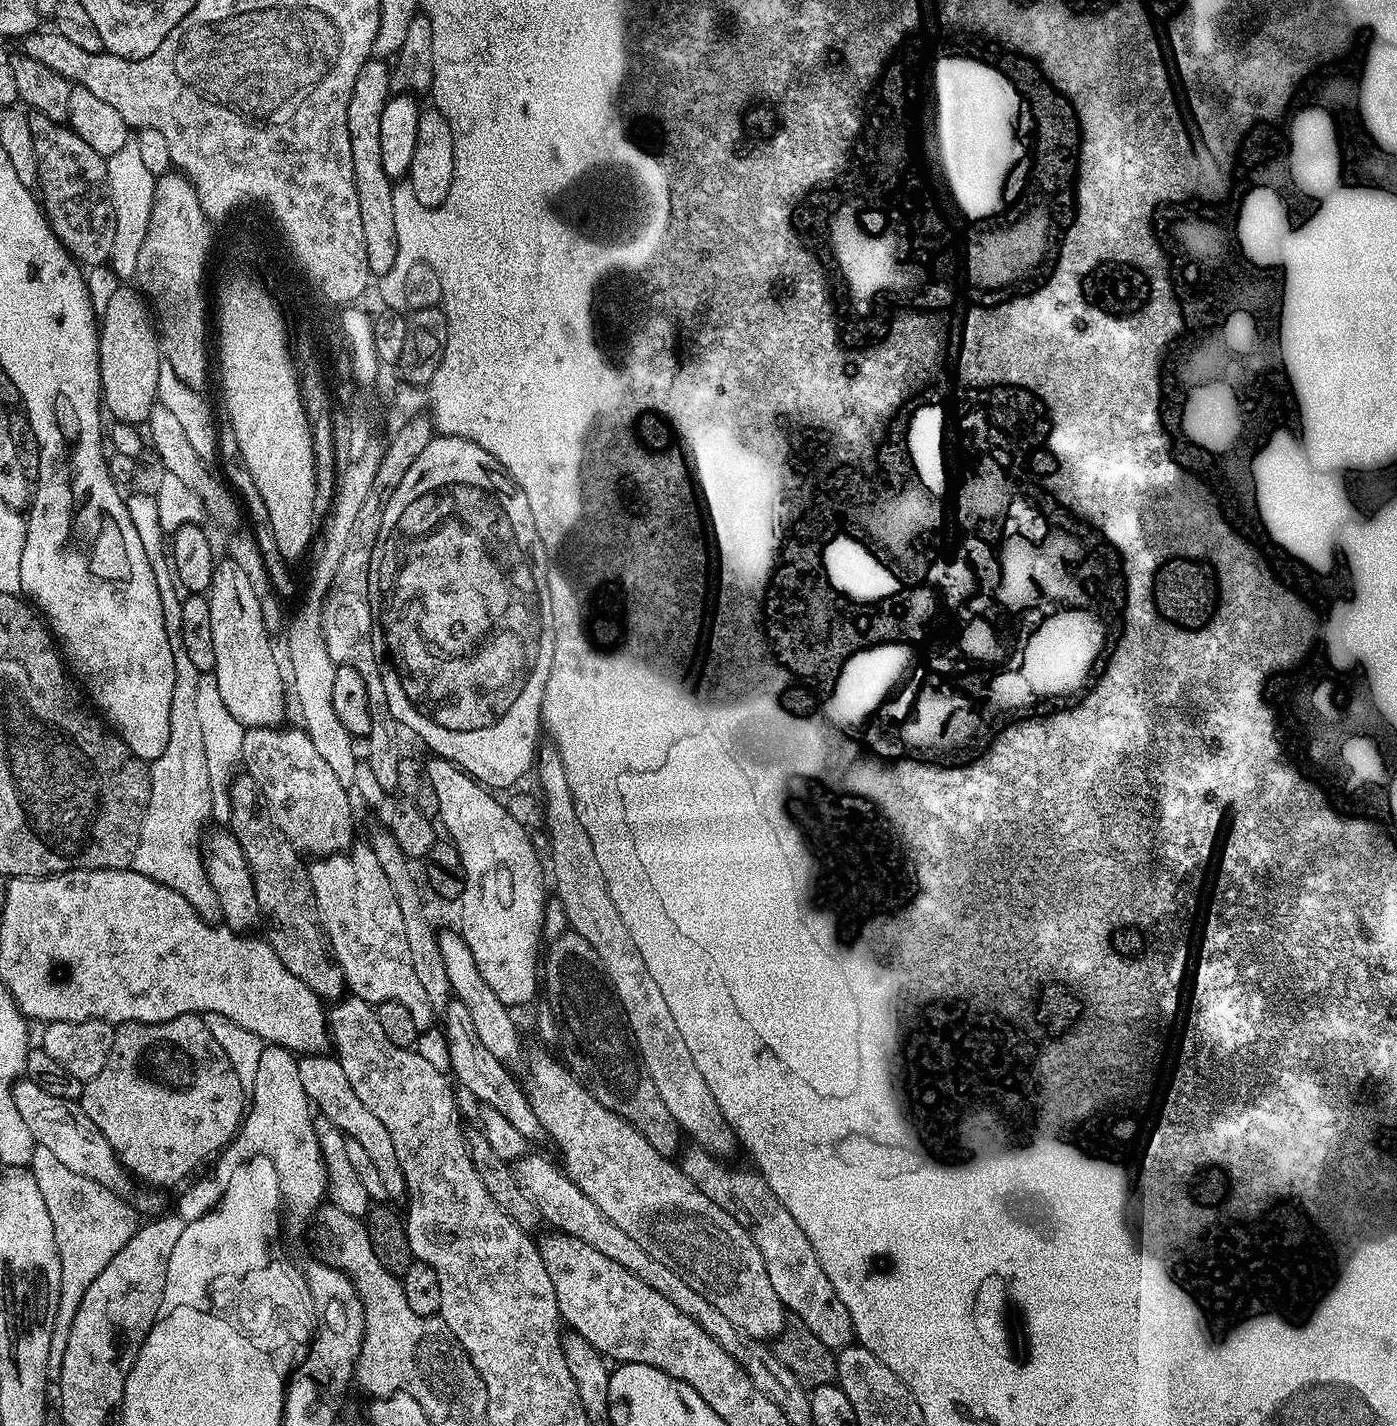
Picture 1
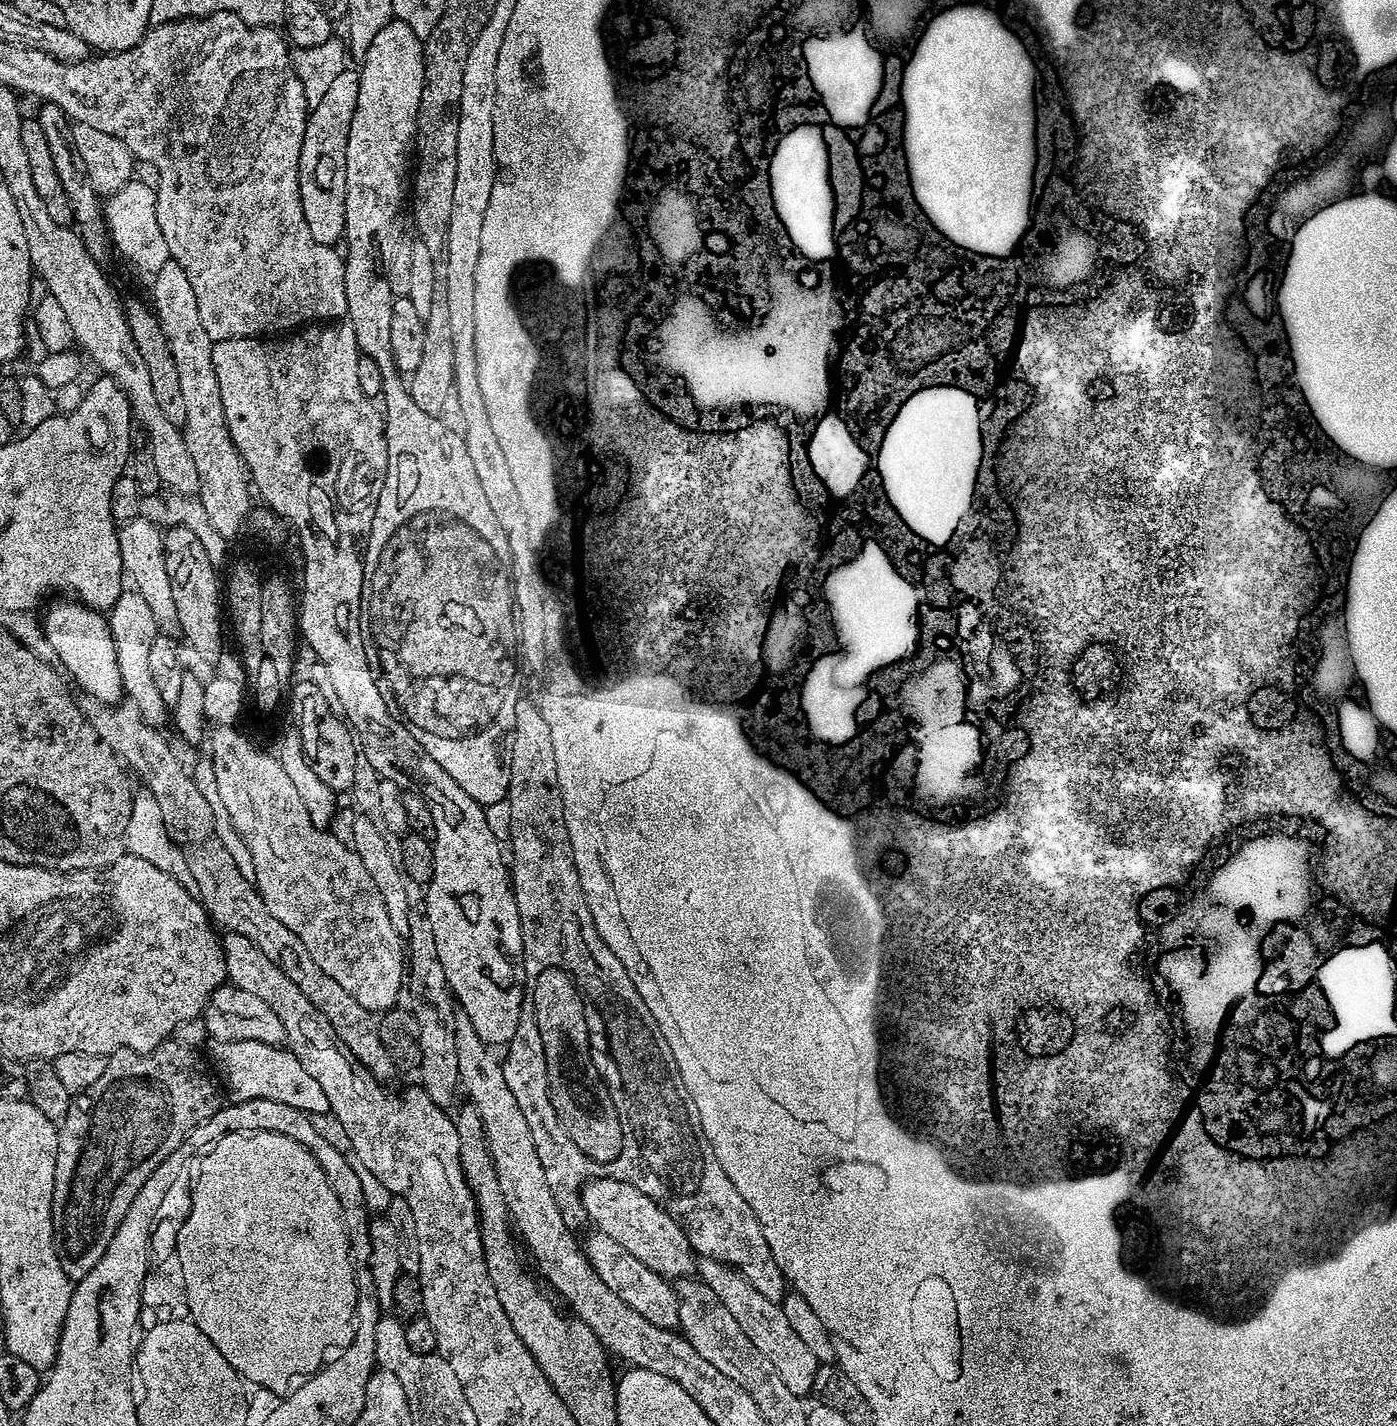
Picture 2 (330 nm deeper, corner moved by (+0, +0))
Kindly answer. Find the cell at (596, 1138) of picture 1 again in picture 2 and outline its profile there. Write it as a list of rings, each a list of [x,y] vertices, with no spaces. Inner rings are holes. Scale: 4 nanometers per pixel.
[[[701,1259],[698,1276],[706,1286],[710,1286],[710,1290],[714,1290],[714,1294],[718,1294],[718,1298],[722,1298],[722,1306],[726,1306],[730,1314],[734,1314],[734,1319],[738,1321],[738,1326],[742,1326],[746,1338],[750,1338],[750,1342],[754,1342],[754,1346],[758,1346],[758,1350],[762,1350],[762,1354],[766,1354],[766,1358],[774,1362],[782,1383],[789,1388],[790,1394],[807,1397],[814,1386],[814,1374],[818,1374],[821,1362],[814,1358],[813,1352],[804,1345],[802,1338],[794,1334],[790,1322],[786,1322],[783,1307],[758,1294],[758,1290],[754,1290],[754,1286],[737,1268],[723,1264],[720,1260]]]

